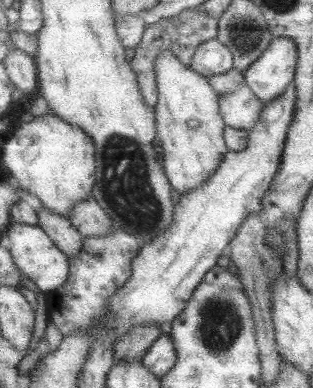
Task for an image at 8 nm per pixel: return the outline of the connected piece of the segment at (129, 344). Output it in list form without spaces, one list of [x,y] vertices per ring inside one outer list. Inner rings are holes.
[[[159,324],[133,327],[133,330],[117,343],[116,364],[141,362],[151,345],[154,345],[155,341],[162,337],[162,333]]]

